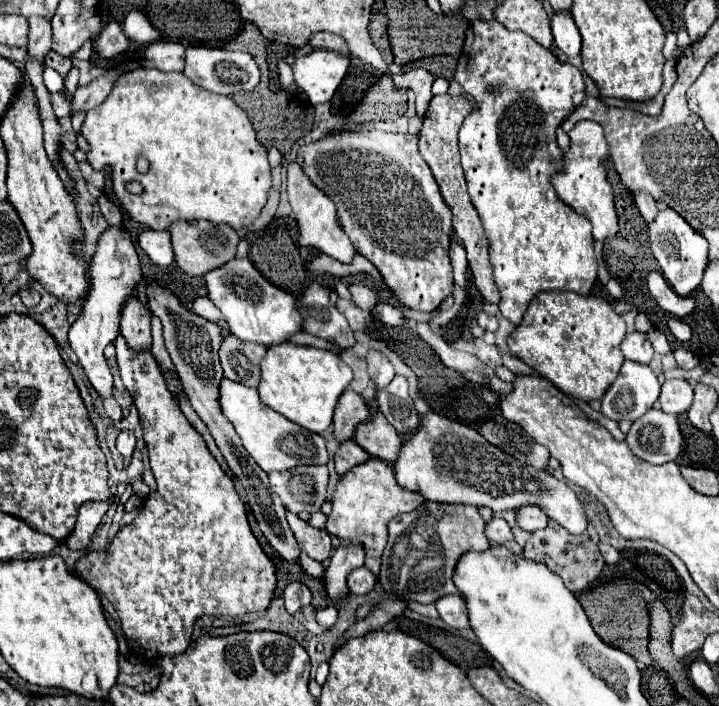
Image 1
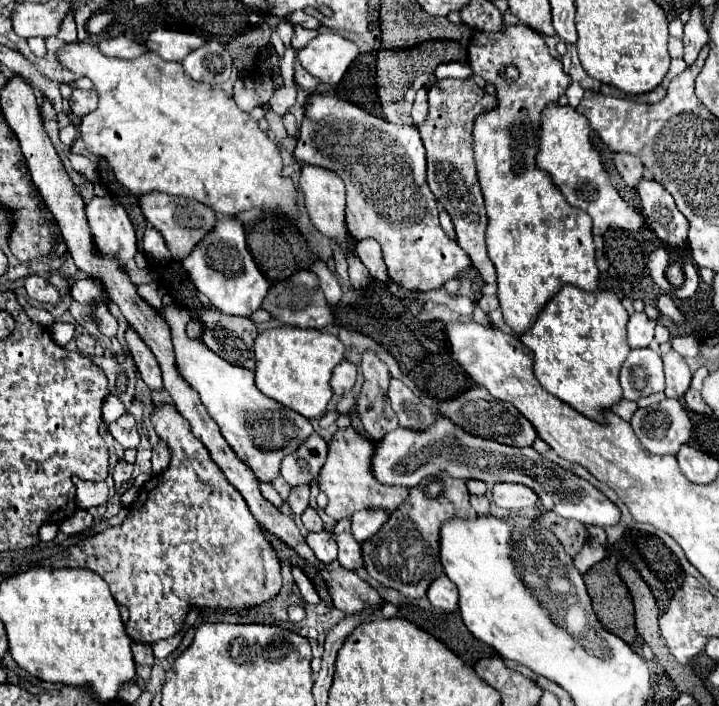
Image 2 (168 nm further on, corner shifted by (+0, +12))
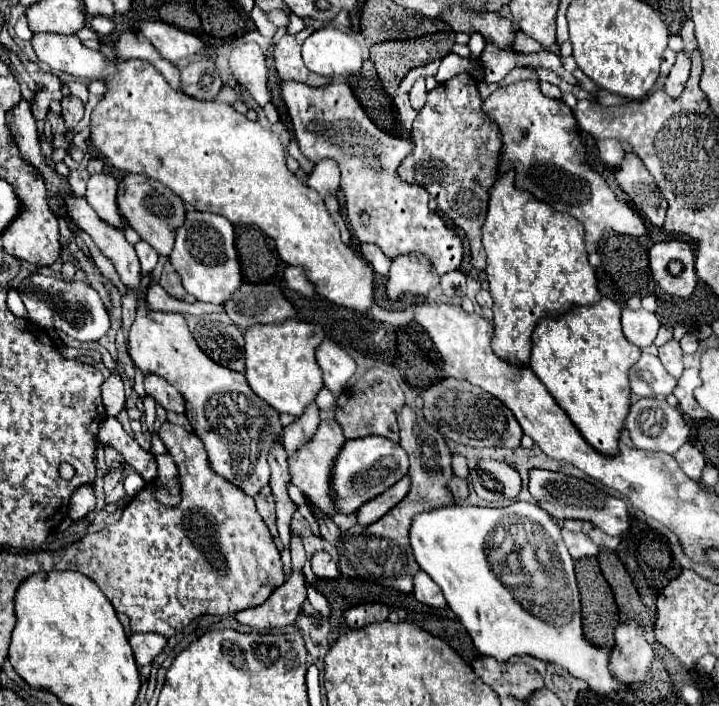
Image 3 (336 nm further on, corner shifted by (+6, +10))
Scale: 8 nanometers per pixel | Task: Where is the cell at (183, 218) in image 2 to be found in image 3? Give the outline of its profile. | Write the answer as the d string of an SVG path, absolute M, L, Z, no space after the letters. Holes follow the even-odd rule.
M128 174L118 188L118 208L142 240L152 244L160 256L170 256L170 250L174 248L174 234L178 226L184 224L186 206L170 188L156 180L152 184L150 182L152 180L142 174Z

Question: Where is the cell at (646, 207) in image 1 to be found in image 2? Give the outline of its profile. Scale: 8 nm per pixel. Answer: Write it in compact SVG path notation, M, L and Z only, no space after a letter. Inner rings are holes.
M616 152L614 164L616 164L616 170L620 172L620 176L624 178L624 182L628 186L636 186L640 182L640 178L644 178L644 166L642 166L640 158L634 154Z

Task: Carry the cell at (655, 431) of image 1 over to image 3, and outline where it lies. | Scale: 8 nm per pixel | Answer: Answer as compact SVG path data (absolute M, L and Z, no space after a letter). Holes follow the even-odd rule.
M642 398L636 404L630 406L630 412L626 416L626 430L630 432L630 438L636 448L640 450L662 450L666 454L674 454L686 440L688 440L688 424L684 422L680 410L672 408L666 400L656 398Z

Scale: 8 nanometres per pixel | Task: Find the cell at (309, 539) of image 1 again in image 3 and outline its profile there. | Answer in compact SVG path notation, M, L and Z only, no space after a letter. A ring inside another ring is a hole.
M314 552L312 554L312 572L320 578L338 578L340 576L338 564L332 562L328 552Z

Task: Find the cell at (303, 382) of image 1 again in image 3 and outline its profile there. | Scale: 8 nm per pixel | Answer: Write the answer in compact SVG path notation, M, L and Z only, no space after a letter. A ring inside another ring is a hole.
M286 320L284 324L254 324L244 334L246 338L246 380L254 394L276 410L292 416L302 416L318 392L322 390L322 370L316 364L316 350L326 338L318 324L302 320Z

